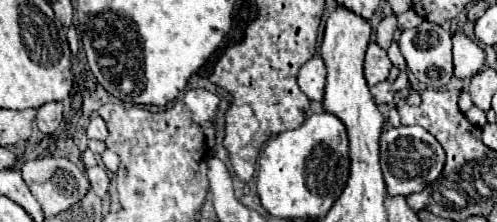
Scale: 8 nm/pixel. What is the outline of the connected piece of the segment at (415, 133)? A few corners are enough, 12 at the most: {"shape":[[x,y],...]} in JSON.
{"shape":[[421,126],[381,132],[389,196],[409,196],[445,164]]}

